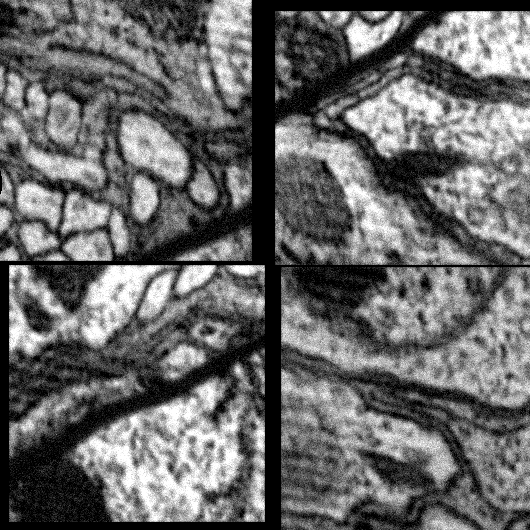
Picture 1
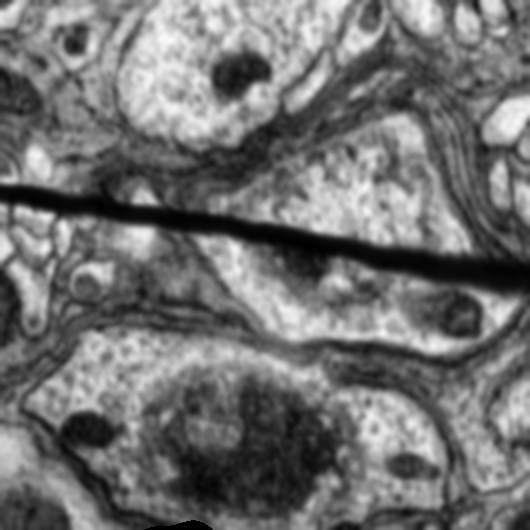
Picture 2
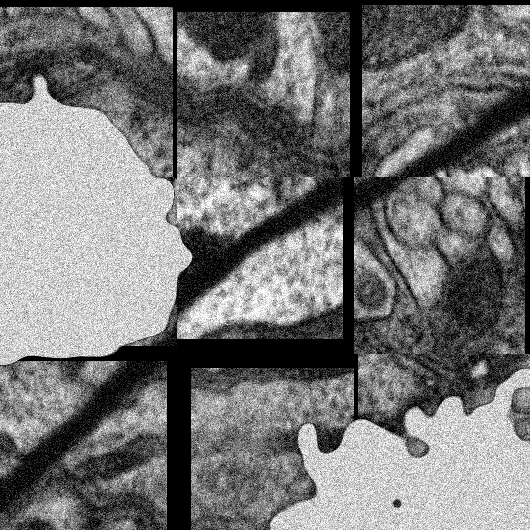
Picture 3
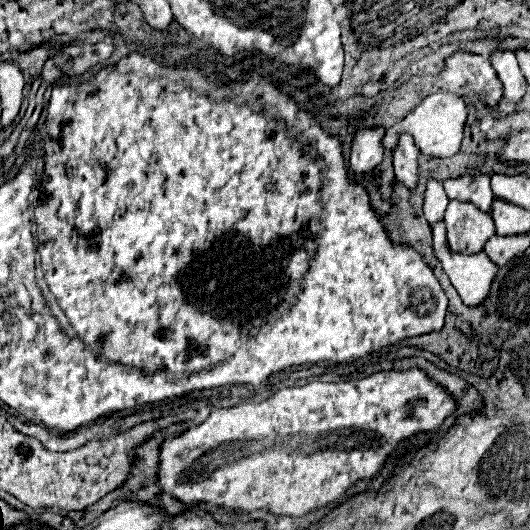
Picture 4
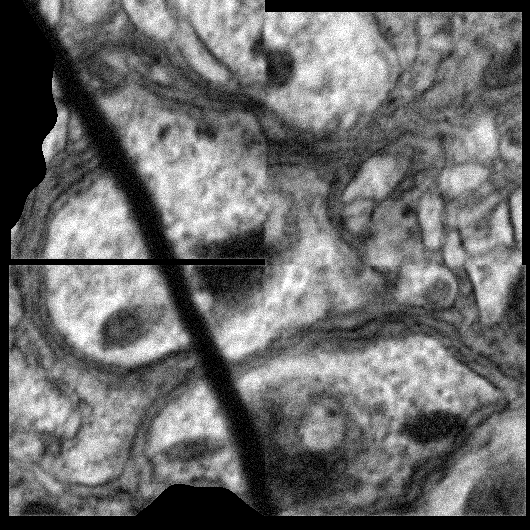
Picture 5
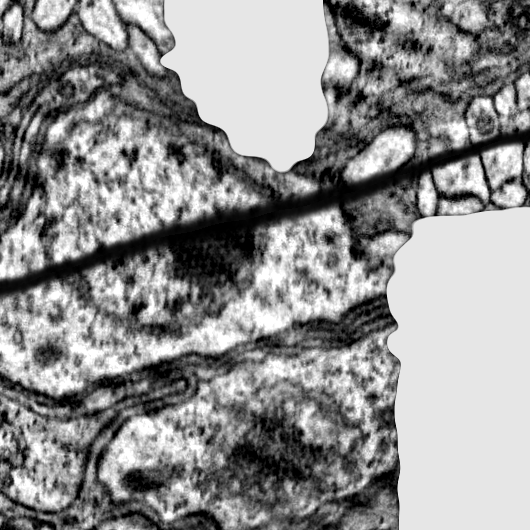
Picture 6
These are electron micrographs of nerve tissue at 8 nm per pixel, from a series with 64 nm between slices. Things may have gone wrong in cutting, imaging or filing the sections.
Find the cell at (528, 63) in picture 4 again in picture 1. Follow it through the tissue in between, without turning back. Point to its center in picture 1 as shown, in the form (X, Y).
(14, 85)

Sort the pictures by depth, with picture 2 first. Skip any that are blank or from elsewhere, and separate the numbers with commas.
2, 5, 6, 1, 3, 4

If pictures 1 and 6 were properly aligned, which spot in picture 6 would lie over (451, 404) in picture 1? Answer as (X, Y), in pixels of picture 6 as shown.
(110, 398)

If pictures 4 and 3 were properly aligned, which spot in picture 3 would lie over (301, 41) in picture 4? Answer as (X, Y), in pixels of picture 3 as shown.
(275, 64)

